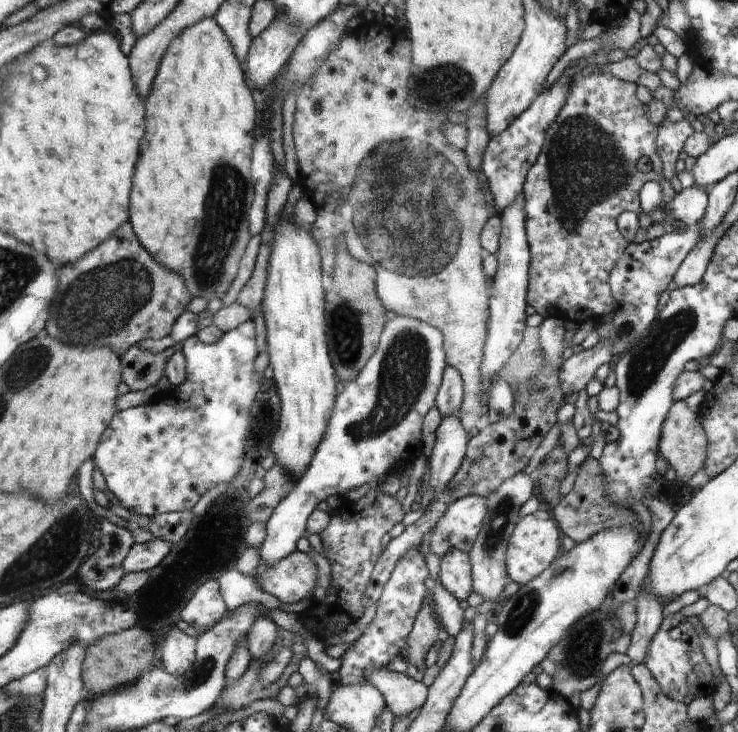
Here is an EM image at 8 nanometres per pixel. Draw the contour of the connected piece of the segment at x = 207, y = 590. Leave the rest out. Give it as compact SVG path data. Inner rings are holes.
M211 579L196 589L192 599L181 611L181 619L192 624L194 630L198 630L201 635L218 624L228 612L218 582Z

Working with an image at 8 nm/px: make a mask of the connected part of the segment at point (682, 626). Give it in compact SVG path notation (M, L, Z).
M682 610L662 619L656 636L648 644L644 664L661 688L671 698L681 703L690 704L695 698L704 697L704 694L714 686L712 668L702 653L702 644L698 642L696 630L692 628Z

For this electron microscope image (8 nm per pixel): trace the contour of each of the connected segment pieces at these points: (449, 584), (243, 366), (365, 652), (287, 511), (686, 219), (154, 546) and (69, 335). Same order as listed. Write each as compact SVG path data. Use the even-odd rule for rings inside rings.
M462 550L446 552L440 558L440 582L456 598L465 600L473 592L469 553Z
M252 319L240 324L233 330L223 333L223 337L216 344L204 344L204 342L198 340L196 335L191 336L183 342L181 350L185 358L186 380L184 380L184 384L178 388L172 387L163 394L154 396L148 404L128 408L128 410L120 410L114 415L108 430L101 436L98 450L94 451L93 462L96 464L96 468L100 470L100 474L104 476L108 490L116 496L126 510L130 510L134 514L140 514L140 516L149 517L162 513L190 511L204 492L208 492L219 483L230 482L232 476L240 470L242 456L244 456L244 440L248 438L248 426L250 426L250 406L254 402L256 393L260 391L260 384L254 378L254 360L258 356L254 340L256 340L256 332L254 332L254 321Z
M420 546L410 550L406 556L398 560L396 568L393 568L390 578L383 586L374 620L362 629L362 635L341 657L342 664L334 676L336 682L344 686L370 685L368 682L370 676L376 671L386 670L382 666L386 666L390 658L400 654L400 650L406 646L406 636L411 634L412 622L416 622L417 615L421 612L422 602L426 598L424 580L428 578L429 567L419 550Z
M398 316L392 318L380 338L380 346L372 356L364 370L356 380L348 382L338 392L337 407L334 408L333 418L330 419L329 430L325 440L318 447L309 470L305 472L292 487L286 498L274 508L267 522L267 535L261 546L260 563L272 568L287 556L293 555L296 542L304 536L308 527L309 516L316 506L328 500L330 496L341 498L347 492L363 486L367 482L376 483L380 475L390 475L402 468L410 466L422 452L422 422L426 412L434 406L434 398L445 372L445 346L442 346L442 334L434 325L426 324L415 318Z
M688 187L676 193L674 200L668 205L672 220L680 220L686 226L694 226L701 222L709 208L709 193L706 188Z
M162 539L154 542L134 543L130 551L122 562L122 570L126 573L139 573L156 568L166 558L172 554L172 544Z
M128 222L116 235L110 236L105 243L94 248L77 263L67 264L61 268L56 298L58 300L54 302L54 312L50 312L50 324L46 324L46 332L50 336L68 344L76 344L78 348L86 348L90 344L92 332L92 350L108 346L121 356L140 340L149 342L150 338L159 340L171 336L177 319L184 314L193 295L178 272L172 272L150 256L145 245L137 239L133 225Z

